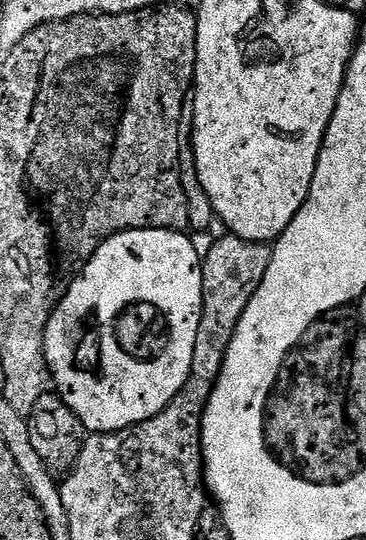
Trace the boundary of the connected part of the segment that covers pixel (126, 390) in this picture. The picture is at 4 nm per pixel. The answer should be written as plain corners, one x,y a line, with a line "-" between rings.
128,230
116,234
106,240
94,254
89,257
85,267
81,269
77,279
69,283
69,291
61,297
61,303
55,308
51,320
45,329
45,359
49,365
52,385
79,416
79,410
93,400
93,380
105,380
105,434
114,434
117,430
125,430
129,426
139,424
143,420
151,420
163,408
171,404
171,400
183,388
191,372
191,360
195,356
195,335
199,333
199,320
203,308
203,272
201,271
202,255
197,254
197,246
189,239
188,233
179,230

